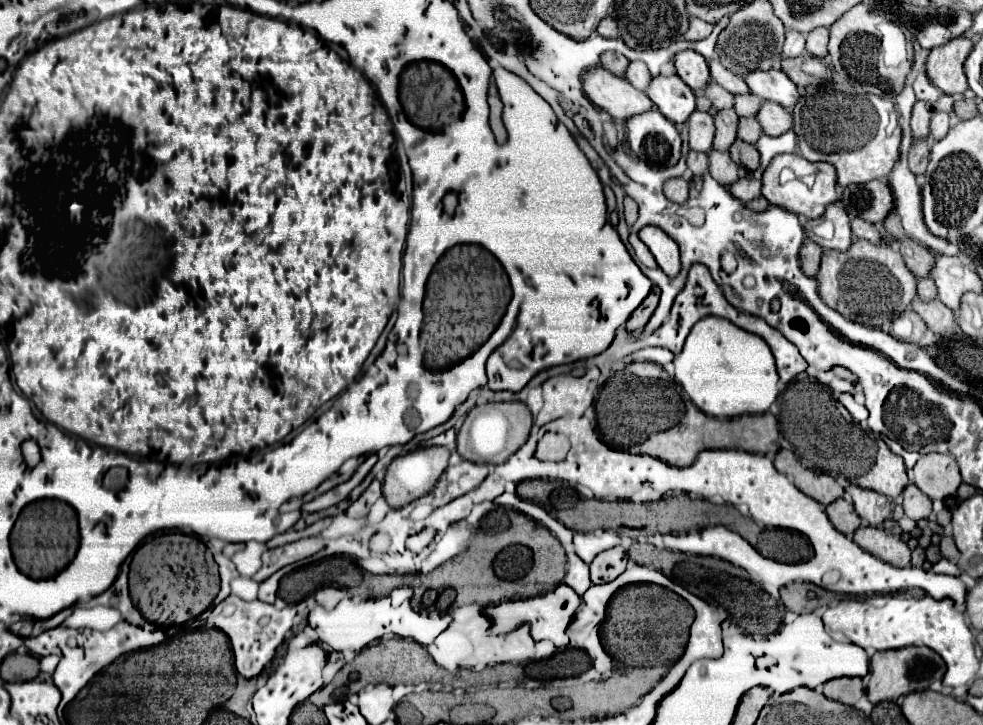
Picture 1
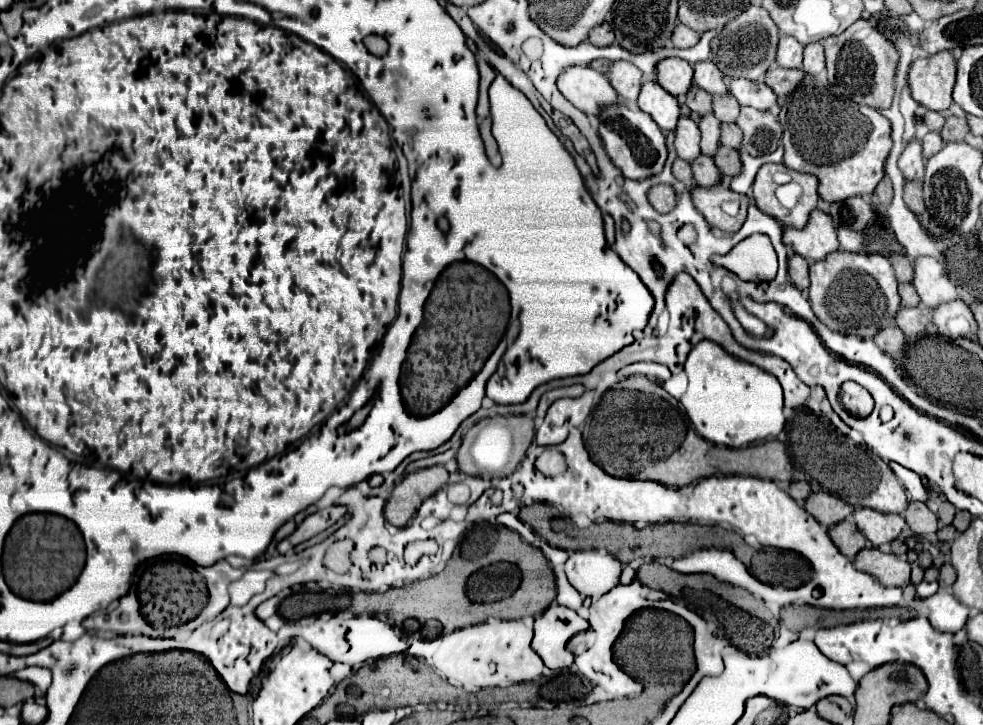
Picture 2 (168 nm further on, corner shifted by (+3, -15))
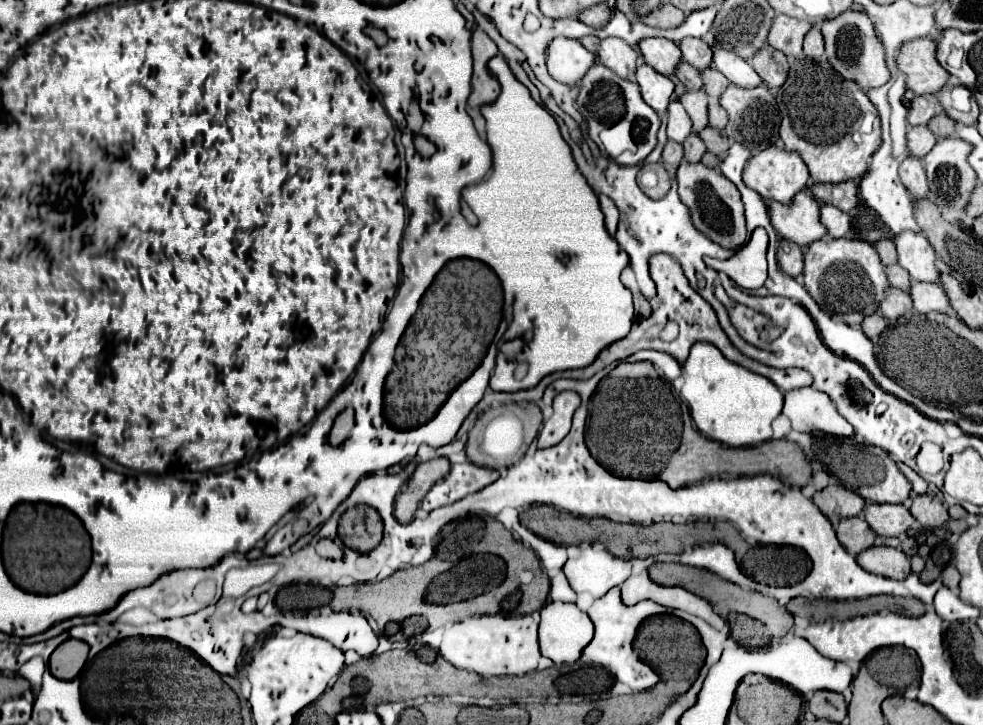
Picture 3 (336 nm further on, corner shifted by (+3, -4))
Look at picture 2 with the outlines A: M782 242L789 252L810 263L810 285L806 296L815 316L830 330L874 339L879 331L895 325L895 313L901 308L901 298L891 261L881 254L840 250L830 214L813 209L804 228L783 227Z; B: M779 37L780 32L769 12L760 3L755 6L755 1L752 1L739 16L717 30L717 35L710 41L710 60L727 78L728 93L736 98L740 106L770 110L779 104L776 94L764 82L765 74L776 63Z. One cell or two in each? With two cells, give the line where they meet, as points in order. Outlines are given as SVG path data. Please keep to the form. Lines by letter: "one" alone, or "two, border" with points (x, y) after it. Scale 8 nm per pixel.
A: two, border (838, 249), (824, 256), (810, 263)
B: two, border (727, 79), (730, 77), (744, 77), (752, 80), (763, 79)

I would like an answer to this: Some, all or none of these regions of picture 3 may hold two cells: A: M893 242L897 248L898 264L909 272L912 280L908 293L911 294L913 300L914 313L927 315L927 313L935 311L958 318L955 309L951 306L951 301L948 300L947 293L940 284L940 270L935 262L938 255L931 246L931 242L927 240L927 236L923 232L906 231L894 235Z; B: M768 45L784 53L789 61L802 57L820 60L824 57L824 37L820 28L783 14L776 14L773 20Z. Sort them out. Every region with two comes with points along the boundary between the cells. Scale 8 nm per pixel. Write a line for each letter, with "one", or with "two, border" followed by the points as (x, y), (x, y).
A: two, border (912, 282), (926, 281), (939, 284)
B: two, border (811, 25), (802, 43), (804, 56)

